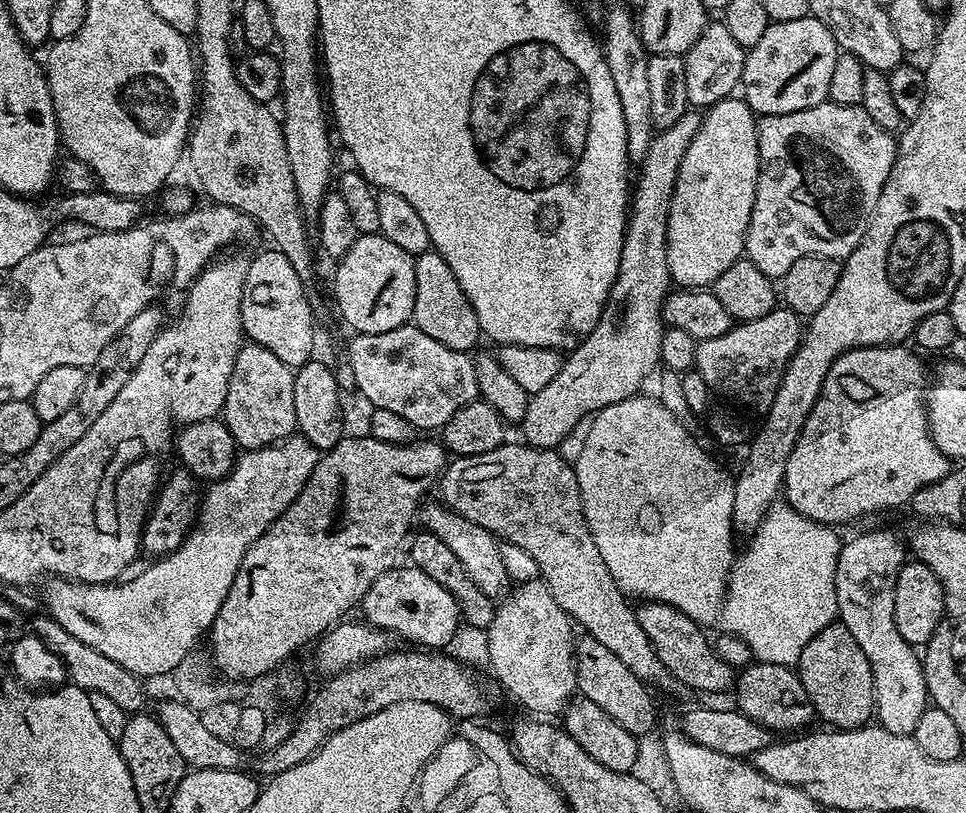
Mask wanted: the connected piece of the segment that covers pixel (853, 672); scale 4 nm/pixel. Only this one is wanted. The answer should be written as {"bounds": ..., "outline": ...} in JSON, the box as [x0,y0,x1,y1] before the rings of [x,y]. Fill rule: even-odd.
{"bounds":[798,622,876,730],"outline":[[[839,622],[828,624],[802,650],[798,673],[812,704],[812,711],[836,730],[865,727],[873,719],[876,706],[876,683],[872,667],[862,654],[862,646],[854,642],[854,634]]]}

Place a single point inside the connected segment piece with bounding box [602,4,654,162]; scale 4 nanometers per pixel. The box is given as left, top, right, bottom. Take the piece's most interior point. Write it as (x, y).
(624, 52)

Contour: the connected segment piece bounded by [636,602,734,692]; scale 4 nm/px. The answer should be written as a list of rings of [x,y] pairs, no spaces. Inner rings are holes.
[[[644,602],[636,608],[636,617],[638,626],[642,626],[642,630],[646,630],[646,638],[650,638],[650,646],[654,646],[654,654],[662,658],[662,666],[666,666],[677,685],[685,684],[696,692],[724,692],[733,687],[733,667],[718,658],[712,649],[709,633],[682,614],[682,610],[669,604]]]

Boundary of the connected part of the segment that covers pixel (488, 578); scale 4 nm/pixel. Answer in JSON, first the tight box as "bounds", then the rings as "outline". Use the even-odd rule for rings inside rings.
{"bounds":[418,501,512,600],"outline":[[[439,501],[430,504],[425,503],[418,512],[418,520],[427,531],[434,533],[442,542],[450,547],[458,560],[465,567],[466,574],[473,579],[474,584],[480,590],[493,600],[498,600],[509,595],[512,588],[506,566],[502,563],[500,554],[500,544],[491,532],[486,531],[484,527],[470,522],[466,517],[452,511],[447,505]]]}

